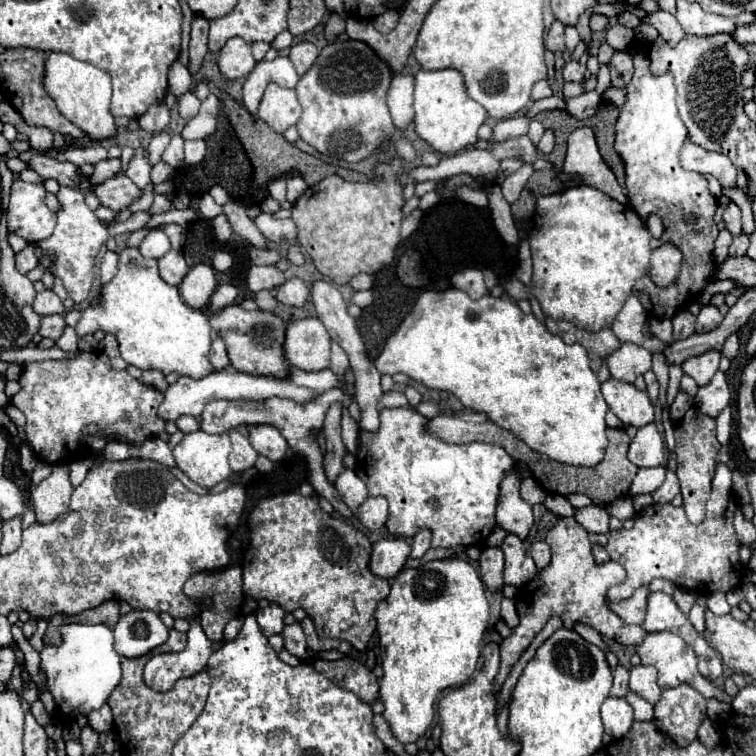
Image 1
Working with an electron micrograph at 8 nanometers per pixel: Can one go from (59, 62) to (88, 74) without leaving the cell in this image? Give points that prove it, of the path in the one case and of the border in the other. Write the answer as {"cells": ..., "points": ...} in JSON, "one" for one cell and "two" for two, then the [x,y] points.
{"cells":"one","points":[[73,65]]}

